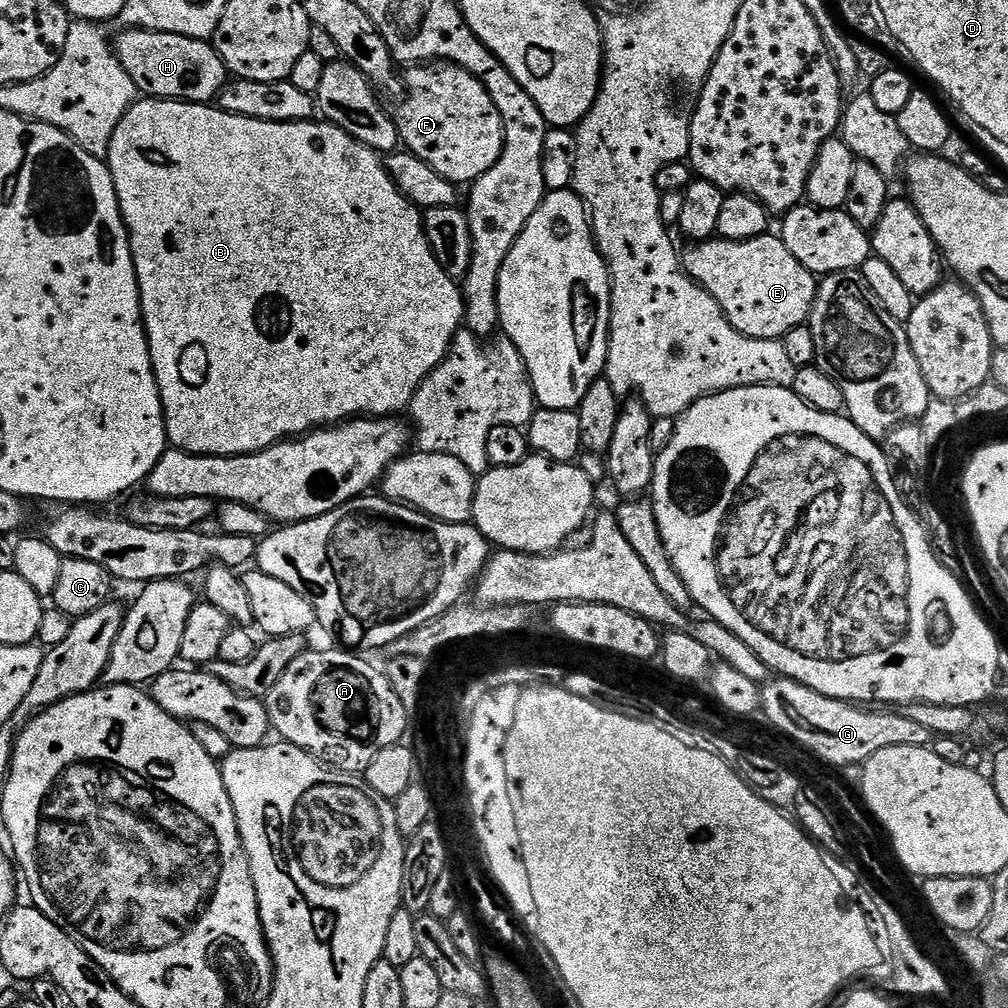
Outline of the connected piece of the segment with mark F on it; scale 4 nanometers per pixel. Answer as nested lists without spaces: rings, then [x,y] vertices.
[[[432,62],[427,66],[413,67],[409,72],[412,73],[406,76],[406,91],[399,101],[400,109],[394,112],[401,145],[422,158],[426,166],[438,170],[438,174],[442,174],[442,178],[446,178],[451,184],[471,185],[472,181],[486,174],[486,170],[490,170],[494,162],[498,162],[504,149],[504,127],[498,114],[498,106],[494,106],[486,86],[482,86],[482,82],[474,78],[474,74],[455,62]]]

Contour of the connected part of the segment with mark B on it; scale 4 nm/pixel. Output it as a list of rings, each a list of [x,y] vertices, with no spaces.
[[[140,98],[140,101],[129,107],[127,114],[118,122],[114,134],[108,143],[106,163],[112,181],[118,194],[120,213],[124,216],[124,225],[128,228],[128,241],[132,247],[132,257],[136,267],[136,277],[140,287],[140,315],[144,322],[144,332],[148,335],[148,349],[150,362],[154,370],[154,378],[158,382],[158,390],[164,407],[164,425],[168,431],[168,442],[173,448],[180,448],[184,452],[192,452],[195,456],[250,456],[254,452],[261,452],[272,444],[279,444],[289,438],[300,438],[313,431],[317,426],[335,426],[353,418],[392,418],[411,405],[418,386],[430,373],[444,361],[448,355],[457,332],[461,331],[465,323],[464,294],[461,285],[453,277],[442,270],[430,242],[426,238],[424,218],[421,209],[415,208],[410,201],[398,190],[398,186],[390,178],[388,165],[382,159],[381,153],[370,146],[358,142],[346,130],[336,124],[319,122],[315,119],[283,124],[269,120],[255,120],[245,116],[235,116],[223,112],[218,106],[206,104],[187,104],[185,100],[158,100],[155,98]]]

